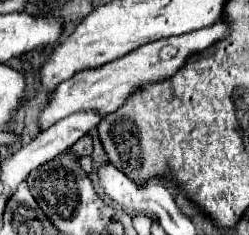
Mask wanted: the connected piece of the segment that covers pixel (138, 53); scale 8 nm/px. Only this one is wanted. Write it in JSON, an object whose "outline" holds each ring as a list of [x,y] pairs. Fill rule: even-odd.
{"outline":[[[217,22],[205,30],[197,30],[197,32],[189,32],[189,34],[181,34],[181,36],[173,36],[173,38],[165,38],[165,40],[139,46],[137,50],[129,52],[125,58],[117,58],[105,66],[99,66],[97,70],[81,70],[81,74],[75,74],[69,82],[63,82],[61,86],[57,86],[57,90],[51,92],[45,108],[41,110],[37,118],[37,126],[39,130],[47,130],[61,118],[71,116],[81,110],[85,112],[93,110],[99,116],[111,114],[129,98],[129,94],[133,94],[133,90],[139,90],[145,84],[171,78],[191,54],[209,48],[213,42],[225,36],[229,36],[229,26],[225,22]]]}

